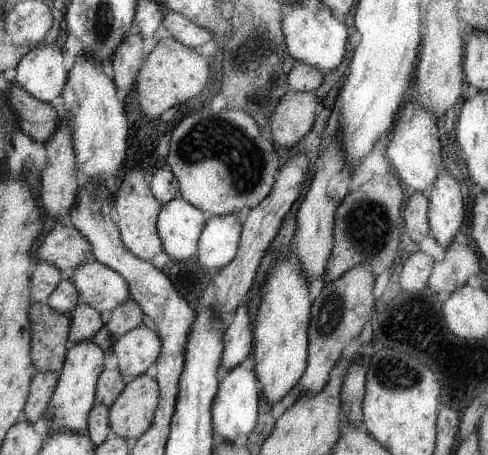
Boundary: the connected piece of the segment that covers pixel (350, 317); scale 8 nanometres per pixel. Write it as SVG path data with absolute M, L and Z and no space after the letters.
M358 264L348 270L340 278L325 283L324 288L311 307L310 324L310 358L307 371L300 379L298 386L291 393L290 400L297 399L299 394L318 394L330 382L331 371L338 363L338 358L346 344L350 344L356 336L360 336L362 326L372 316L376 308L376 296L372 300L372 286L374 286L374 272L370 264Z

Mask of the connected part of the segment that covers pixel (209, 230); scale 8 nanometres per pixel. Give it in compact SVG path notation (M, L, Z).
M238 214L212 215L199 242L199 255L195 258L197 264L206 270L218 270L235 260L242 239L240 230L243 230L236 216Z

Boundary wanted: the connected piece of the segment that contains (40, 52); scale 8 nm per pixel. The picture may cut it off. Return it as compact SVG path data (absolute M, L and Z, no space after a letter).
M54 43L25 50L16 69L16 83L34 98L50 103L63 94L67 84L68 72L62 60L64 56Z

